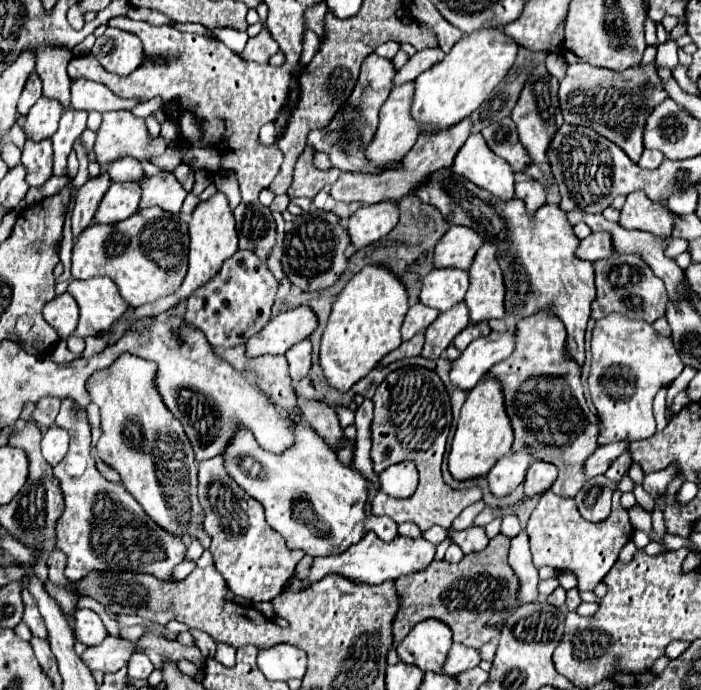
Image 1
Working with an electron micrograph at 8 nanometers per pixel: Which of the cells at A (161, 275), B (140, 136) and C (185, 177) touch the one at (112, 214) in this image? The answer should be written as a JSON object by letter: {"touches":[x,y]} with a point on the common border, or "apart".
{"A":{"touches":[115,222]},"B":"apart","C":"apart"}

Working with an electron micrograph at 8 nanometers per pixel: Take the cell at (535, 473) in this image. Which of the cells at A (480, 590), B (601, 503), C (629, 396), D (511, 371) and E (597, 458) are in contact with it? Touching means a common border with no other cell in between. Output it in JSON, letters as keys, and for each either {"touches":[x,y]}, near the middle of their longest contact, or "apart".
{"A":"apart","B":"apart","C":"apart","D":{"touches":[553,465]},"E":"apart"}

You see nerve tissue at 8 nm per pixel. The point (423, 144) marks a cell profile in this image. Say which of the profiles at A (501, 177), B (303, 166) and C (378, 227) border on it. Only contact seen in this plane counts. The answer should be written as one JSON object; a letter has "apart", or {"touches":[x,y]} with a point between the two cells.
{"A":{"touches":[459,150]},"B":{"touches":[335,180]},"C":{"touches":[380,200]}}

